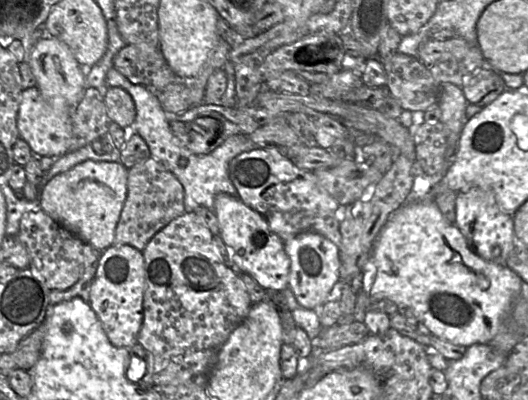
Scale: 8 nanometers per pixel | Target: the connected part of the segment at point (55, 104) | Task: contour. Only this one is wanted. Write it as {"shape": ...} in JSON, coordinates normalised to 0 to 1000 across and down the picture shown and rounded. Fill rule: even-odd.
{"shape":[[[72,218],[42,228],[32,320],[64,388],[110,395],[129,383],[136,343],[134,270],[117,243],[83,243]]]}

